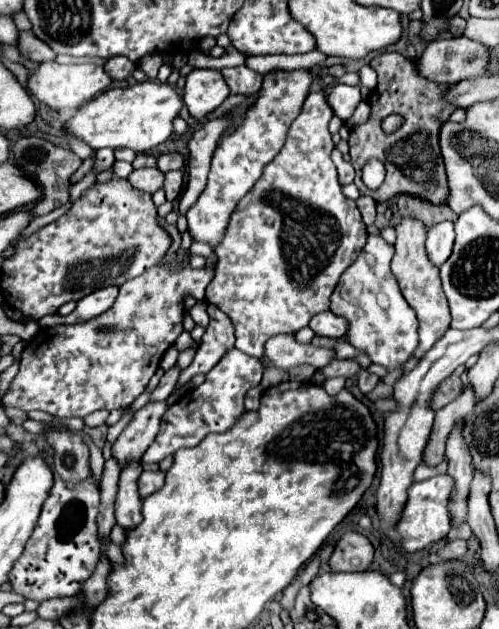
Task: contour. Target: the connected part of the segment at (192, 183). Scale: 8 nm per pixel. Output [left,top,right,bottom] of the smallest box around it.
[179,119,229,215]

